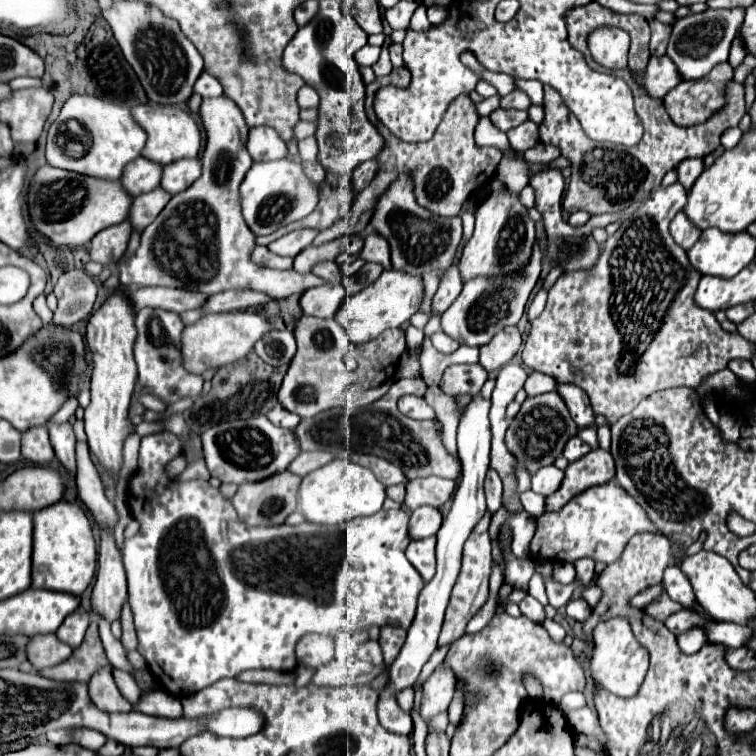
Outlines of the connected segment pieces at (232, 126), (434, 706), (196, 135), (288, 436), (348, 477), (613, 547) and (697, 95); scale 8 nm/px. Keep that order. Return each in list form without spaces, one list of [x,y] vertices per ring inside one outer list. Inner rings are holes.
[[[225,96],[221,98],[203,98],[199,114],[203,118],[203,126],[207,130],[207,146],[203,152],[203,174],[195,180],[187,190],[175,194],[169,204],[161,210],[159,218],[153,220],[141,234],[141,244],[127,260],[117,262],[117,274],[121,288],[145,288],[145,286],[165,286],[165,288],[179,288],[189,292],[201,292],[205,296],[213,296],[225,290],[255,290],[263,292],[275,300],[287,298],[291,294],[305,292],[313,286],[325,284],[325,280],[317,278],[315,274],[297,274],[295,270],[271,270],[265,266],[257,266],[251,260],[253,246],[257,244],[257,236],[251,234],[247,222],[241,214],[241,200],[239,200],[239,184],[245,178],[245,172],[251,168],[253,160],[247,152],[247,134],[249,126],[237,108],[237,104]]]
[[[439,664],[423,684],[421,710],[419,710],[421,718],[429,722],[429,718],[435,718],[437,714],[445,712],[449,708],[453,694],[455,694],[455,674],[451,672],[449,666]]]
[[[139,104],[133,110],[133,118],[143,126],[143,130],[147,132],[147,144],[143,150],[143,156],[149,160],[155,160],[159,164],[169,164],[181,158],[195,158],[199,154],[201,148],[201,132],[199,126],[195,124],[193,116],[187,114],[185,110],[181,110],[179,106],[171,104],[171,106],[161,106],[161,104]]]
[[[265,416],[249,418],[249,420],[233,420],[233,422],[219,422],[211,426],[207,432],[201,434],[205,464],[211,476],[219,478],[227,484],[245,484],[245,482],[259,482],[271,478],[289,468],[289,464],[301,454],[301,444],[293,430],[285,430],[273,426]]]
[[[335,458],[333,462],[313,470],[303,478],[297,510],[305,516],[307,522],[337,526],[345,520],[371,516],[379,512],[383,506],[383,500],[385,500],[385,486],[375,478],[375,474],[369,468]]]
[[[611,480],[603,486],[593,486],[577,494],[569,504],[555,512],[545,512],[537,520],[537,530],[529,548],[531,556],[539,560],[573,562],[577,558],[589,556],[595,562],[611,564],[621,558],[625,546],[629,544],[629,538],[633,534],[639,534],[641,530],[665,536],[653,522],[649,522],[647,512],[615,480]]]
[[[729,62],[717,64],[705,78],[697,82],[681,82],[665,96],[665,108],[675,124],[693,126],[705,122],[717,108],[723,106],[725,84],[733,78]]]

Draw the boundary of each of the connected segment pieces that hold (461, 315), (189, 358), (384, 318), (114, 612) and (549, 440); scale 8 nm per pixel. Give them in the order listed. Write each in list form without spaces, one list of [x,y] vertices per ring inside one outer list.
[[[535,244],[533,248],[533,256],[529,266],[525,268],[525,272],[521,276],[517,276],[517,280],[505,280],[505,278],[475,278],[471,282],[467,282],[463,286],[463,292],[457,296],[457,300],[445,310],[445,314],[441,316],[441,328],[443,332],[457,340],[459,344],[467,344],[467,346],[483,346],[487,344],[501,328],[505,326],[513,326],[519,322],[519,318],[525,312],[525,304],[527,298],[531,294],[531,290],[535,288],[537,280],[539,280],[539,272],[541,272],[541,250]]]
[[[225,312],[225,314],[205,314],[195,324],[183,330],[183,364],[195,372],[203,374],[203,370],[215,366],[225,366],[245,358],[253,346],[263,338],[269,330],[275,330],[273,322],[257,312]]]
[[[383,270],[383,274],[369,284],[367,288],[363,288],[361,292],[347,296],[341,310],[337,312],[337,322],[345,328],[345,332],[349,334],[351,342],[367,342],[377,338],[383,330],[387,328],[397,328],[403,322],[407,322],[419,308],[421,308],[421,298],[423,298],[423,278],[409,274],[409,272],[401,272],[401,270]]]
[[[103,528],[99,544],[99,570],[91,594],[91,606],[93,612],[109,624],[121,618],[121,610],[129,598],[121,556],[123,554],[121,548],[115,544],[113,530]]]
[[[549,392],[549,394],[539,394],[535,398],[527,398],[523,402],[519,414],[507,428],[505,446],[517,458],[517,462],[525,466],[529,474],[535,474],[541,466],[549,466],[555,462],[557,456],[561,456],[567,440],[573,434],[577,434],[577,424],[571,420],[565,402],[557,392]]]

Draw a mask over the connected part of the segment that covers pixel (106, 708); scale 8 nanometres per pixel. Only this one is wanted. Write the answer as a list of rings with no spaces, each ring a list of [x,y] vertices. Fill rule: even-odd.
[[[109,668],[99,670],[89,682],[89,696],[93,704],[103,712],[131,712],[133,704],[121,696],[113,682]]]

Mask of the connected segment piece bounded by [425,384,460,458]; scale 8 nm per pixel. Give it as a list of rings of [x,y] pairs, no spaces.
[[[439,384],[427,386],[425,400],[434,409],[436,417],[443,424],[442,438],[447,451],[459,458],[456,435],[460,414],[459,411],[455,411],[458,410],[457,404],[452,397],[443,393]]]

